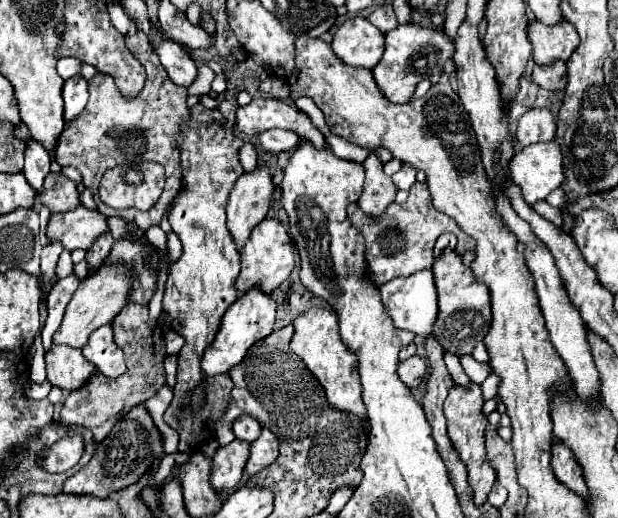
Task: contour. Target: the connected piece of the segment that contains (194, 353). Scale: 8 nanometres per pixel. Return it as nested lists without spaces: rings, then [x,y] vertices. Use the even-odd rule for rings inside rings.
[[[201,103],[189,109],[191,117],[179,125],[181,137],[177,139],[177,149],[181,153],[181,191],[177,193],[171,211],[169,211],[169,223],[177,237],[183,243],[183,255],[177,263],[169,267],[169,277],[165,283],[165,297],[163,297],[163,309],[171,315],[171,311],[177,311],[175,315],[175,331],[187,339],[185,347],[179,353],[179,369],[177,369],[177,385],[173,389],[173,401],[169,409],[165,411],[165,423],[173,427],[179,433],[179,451],[181,453],[191,453],[197,451],[203,443],[207,443],[213,437],[213,425],[215,421],[225,413],[229,405],[229,393],[233,389],[233,381],[229,375],[219,375],[219,377],[209,377],[203,379],[201,375],[201,357],[203,351],[211,345],[215,339],[215,333],[219,329],[223,313],[229,309],[229,305],[239,297],[237,289],[233,289],[235,275],[239,275],[239,247],[233,241],[233,235],[229,233],[225,225],[225,201],[229,197],[229,191],[233,189],[235,181],[243,175],[243,167],[239,163],[239,147],[243,145],[241,137],[237,137],[235,129],[227,119],[221,115],[219,109],[207,109]],[[199,383],[205,383],[205,393],[207,393],[207,403],[205,409],[199,413],[191,413],[191,419],[183,419],[183,405],[189,403],[191,389],[195,389]]]

